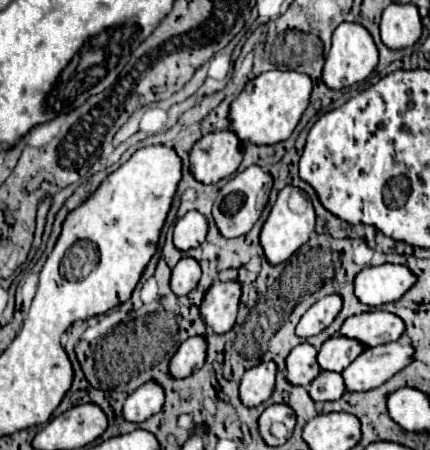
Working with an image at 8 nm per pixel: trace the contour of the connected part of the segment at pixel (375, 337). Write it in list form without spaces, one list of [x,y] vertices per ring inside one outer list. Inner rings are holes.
[[[373,311],[363,313],[363,317],[361,315],[349,317],[341,327],[341,335],[359,339],[367,347],[397,341],[403,333],[405,333],[403,319],[387,311]]]

